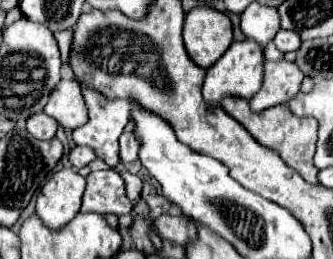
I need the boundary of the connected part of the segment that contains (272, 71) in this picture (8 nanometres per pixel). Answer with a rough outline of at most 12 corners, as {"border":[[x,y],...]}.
{"border":[[266,62],[250,110],[290,102],[304,76],[294,62]]}

